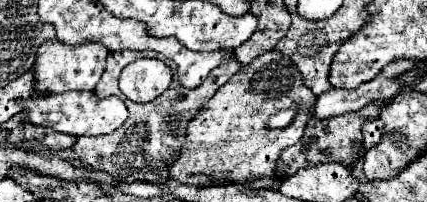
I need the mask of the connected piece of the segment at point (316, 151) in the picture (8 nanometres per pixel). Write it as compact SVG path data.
M373 102L357 112L351 114L339 114L335 118L327 118L327 122L319 122L319 118L311 118L305 126L305 134L303 138L293 144L291 148L283 150L277 162L277 178L285 178L295 174L299 168L307 168L313 166L317 162L341 162L343 166L351 168L355 164L355 156L351 150L351 142L353 140L361 140L361 122L367 118L377 118L379 116L379 108L383 106L383 102Z

